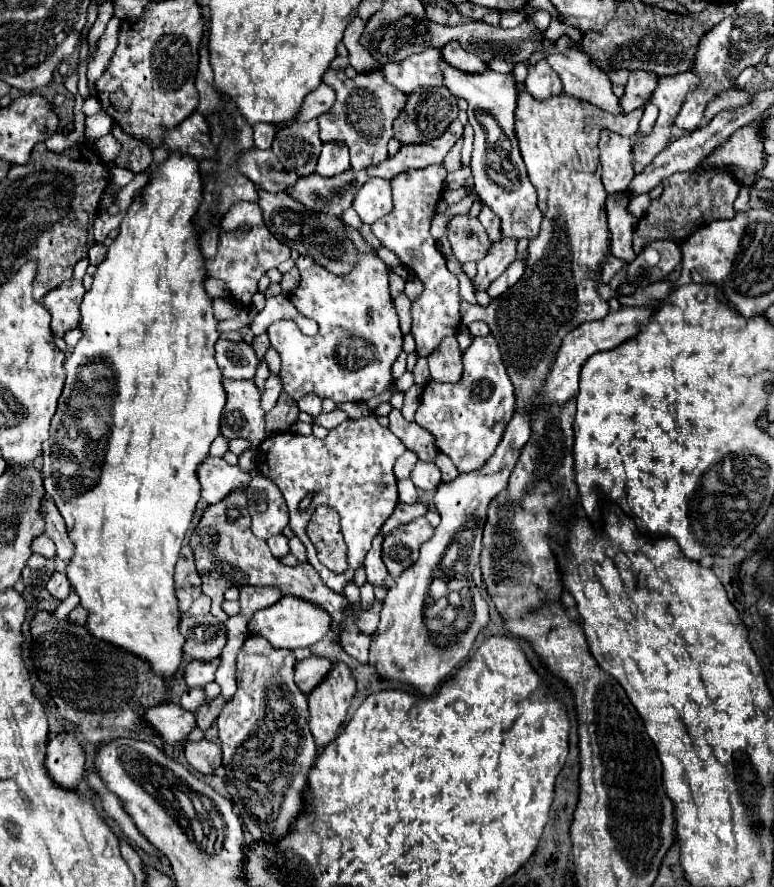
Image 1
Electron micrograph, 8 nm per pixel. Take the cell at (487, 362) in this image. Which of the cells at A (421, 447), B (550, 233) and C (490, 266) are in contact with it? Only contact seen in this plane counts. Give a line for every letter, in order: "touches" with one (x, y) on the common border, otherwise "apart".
A: touches (428, 431)
B: touches (505, 369)
C: apart

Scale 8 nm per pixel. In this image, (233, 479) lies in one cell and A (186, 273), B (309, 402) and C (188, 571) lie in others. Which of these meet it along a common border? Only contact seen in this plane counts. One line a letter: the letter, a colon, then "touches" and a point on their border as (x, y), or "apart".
A: touches (197, 475)
B: apart
C: apart

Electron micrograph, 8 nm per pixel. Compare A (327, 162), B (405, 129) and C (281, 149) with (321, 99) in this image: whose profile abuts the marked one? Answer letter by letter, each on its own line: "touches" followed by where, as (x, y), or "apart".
A: apart
B: apart
C: touches (307, 119)

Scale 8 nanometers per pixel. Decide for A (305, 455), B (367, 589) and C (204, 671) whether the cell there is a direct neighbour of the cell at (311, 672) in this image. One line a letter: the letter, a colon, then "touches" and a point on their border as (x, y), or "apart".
A: apart
B: apart
C: apart

